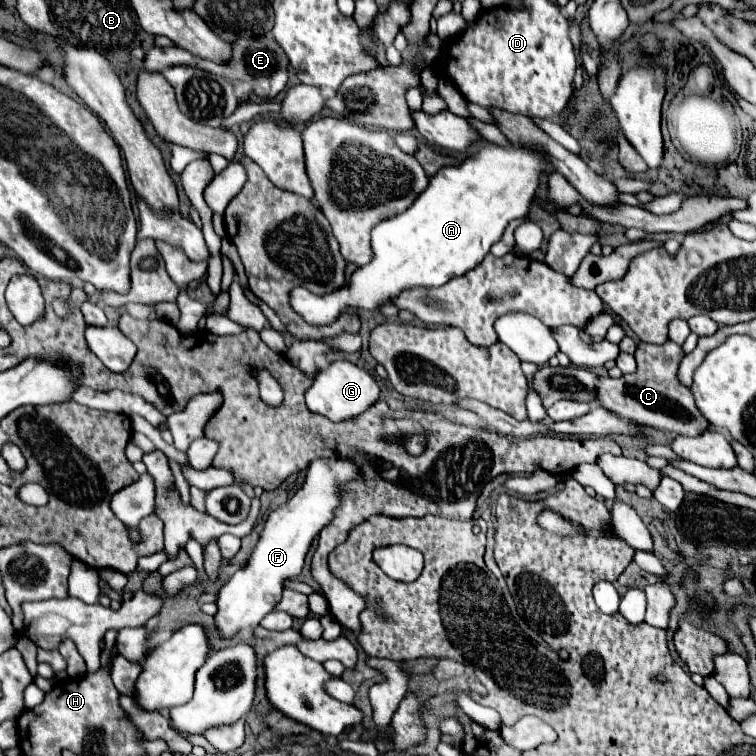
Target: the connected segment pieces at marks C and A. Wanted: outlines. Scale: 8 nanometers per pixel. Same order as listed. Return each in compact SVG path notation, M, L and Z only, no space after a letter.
M671 340L661 346L643 342L637 346L635 358L637 358L637 372L623 374L617 380L609 376L599 376L599 382L595 386L597 402L609 412L615 412L621 418L633 420L643 426L651 426L651 428L659 428L659 430L667 430L667 432L683 434L683 436L701 434L703 428L709 426L709 422L695 408L691 390L683 388L679 380L675 380L675 368L679 366L679 360L683 358L681 346L673 344Z
M509 142L507 146L499 144L485 144L479 152L467 156L459 166L445 166L441 168L431 180L427 190L413 202L411 208L407 208L403 214L393 216L381 224L377 224L371 232L371 246L373 246L373 260L351 276L351 282L347 282L343 288L335 290L327 296L315 296L307 292L305 288L295 288L291 292L291 306L297 314L301 314L309 324L323 326L331 324L339 318L343 308L363 308L363 310L375 310L395 298L401 290L417 286L441 286L447 280L465 274L467 270L473 270L479 266L479 262L485 258L489 248L499 242L503 230L511 220L527 218L531 202L535 198L535 192L539 188L541 174L547 170L547 152L543 146L527 148Z

